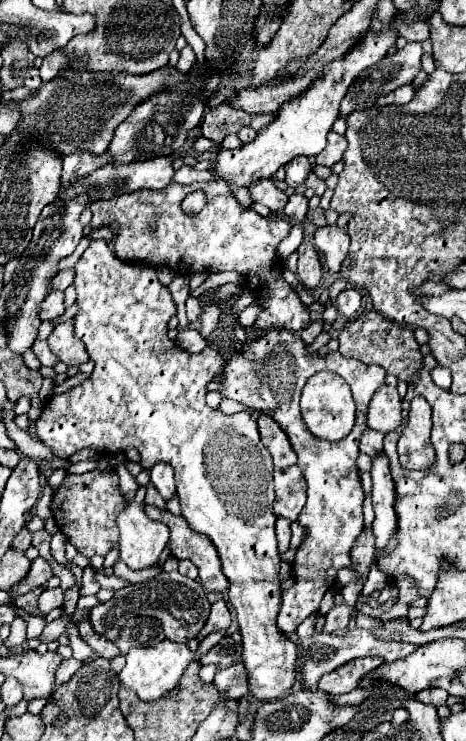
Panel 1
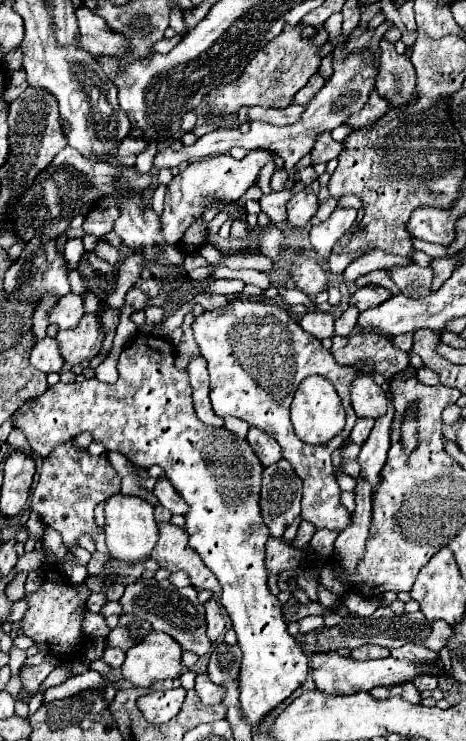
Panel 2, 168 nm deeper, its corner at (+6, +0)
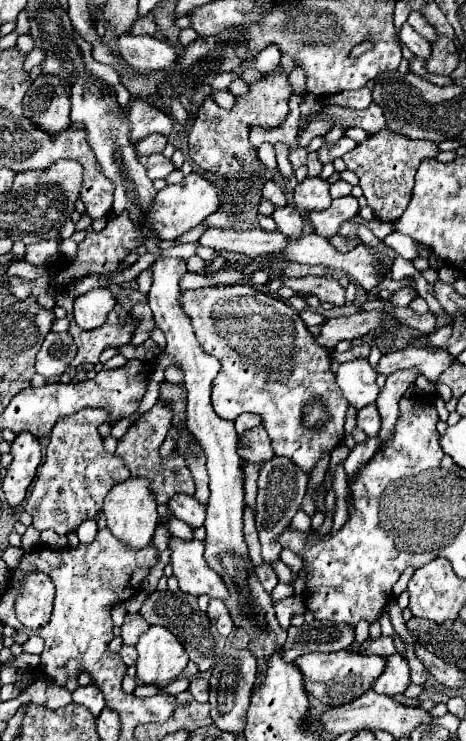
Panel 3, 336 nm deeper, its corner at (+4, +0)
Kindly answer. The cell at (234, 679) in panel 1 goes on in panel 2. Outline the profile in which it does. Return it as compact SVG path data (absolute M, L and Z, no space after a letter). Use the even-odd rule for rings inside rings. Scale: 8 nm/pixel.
M208 674L196 676L196 692L204 704L220 704L224 698L224 688L220 688L220 684L214 684Z

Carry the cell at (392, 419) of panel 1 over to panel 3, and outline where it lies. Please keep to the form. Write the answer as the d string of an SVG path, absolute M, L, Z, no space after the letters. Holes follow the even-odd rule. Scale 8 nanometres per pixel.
M356 358L342 362L336 372L336 382L342 388L344 398L358 410L378 398L376 370L368 364L368 358Z

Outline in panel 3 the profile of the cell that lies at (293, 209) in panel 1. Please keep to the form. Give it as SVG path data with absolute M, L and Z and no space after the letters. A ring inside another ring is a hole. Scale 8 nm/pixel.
M320 176L316 178L304 178L292 192L292 200L300 210L326 210L332 202L330 198L330 184L322 180Z

